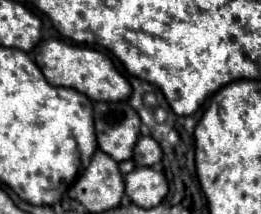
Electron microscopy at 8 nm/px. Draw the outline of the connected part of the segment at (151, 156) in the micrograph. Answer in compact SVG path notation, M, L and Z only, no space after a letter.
M139 138L133 150L133 160L137 166L153 166L161 162L161 148L153 138Z

